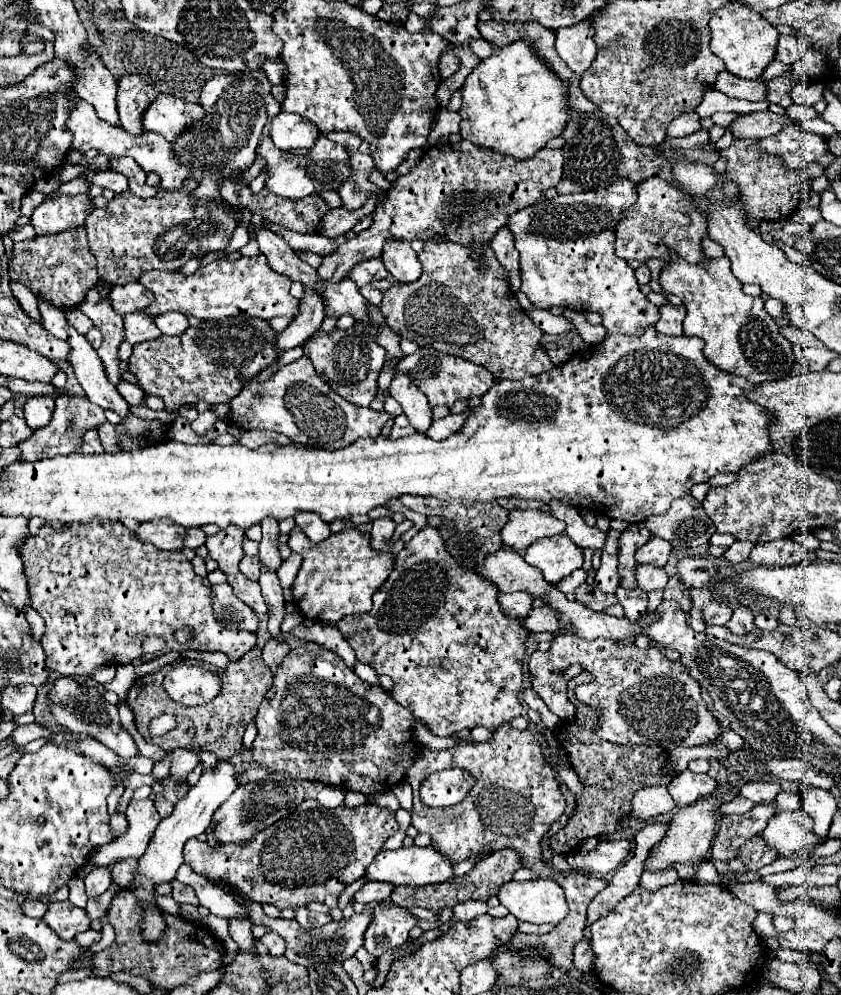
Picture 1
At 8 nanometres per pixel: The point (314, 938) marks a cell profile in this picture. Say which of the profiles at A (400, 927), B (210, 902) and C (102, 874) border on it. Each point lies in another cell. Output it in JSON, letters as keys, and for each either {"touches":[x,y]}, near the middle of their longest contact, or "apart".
{"A":{"touches":[367,927]},"B":{"touches":[233,899]},"C":"apart"}

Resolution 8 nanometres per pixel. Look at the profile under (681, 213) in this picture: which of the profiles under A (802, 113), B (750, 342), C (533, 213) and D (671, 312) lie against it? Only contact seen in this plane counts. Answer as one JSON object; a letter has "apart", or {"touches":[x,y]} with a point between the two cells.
{"A":"apart","B":{"touches":[682,257]},"C":{"touches":[617,224]},"D":"apart"}

